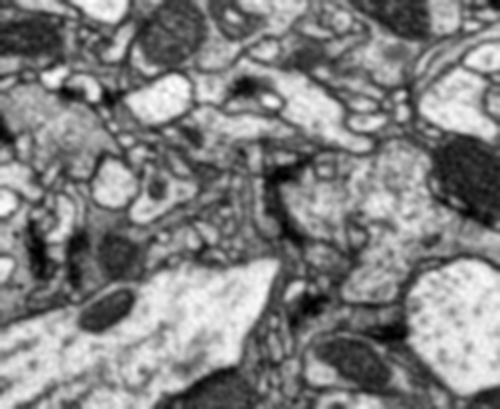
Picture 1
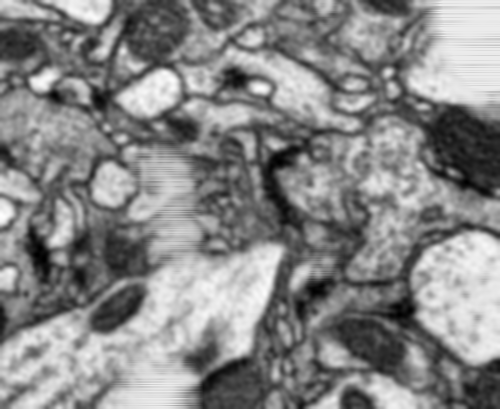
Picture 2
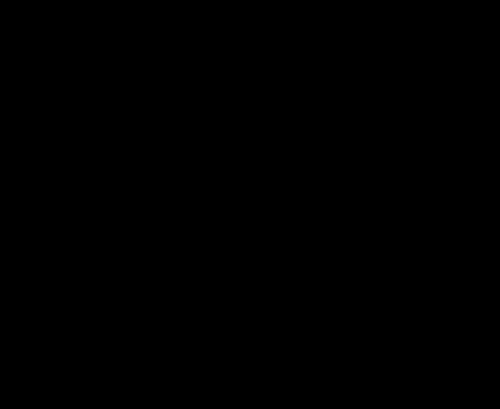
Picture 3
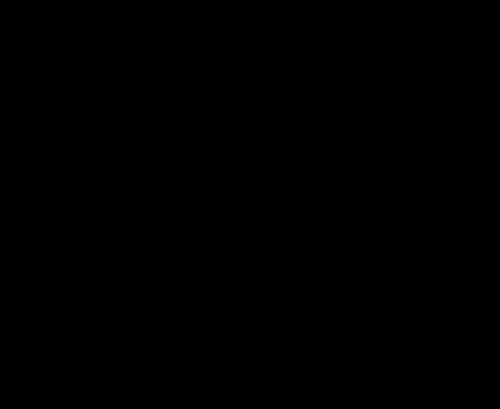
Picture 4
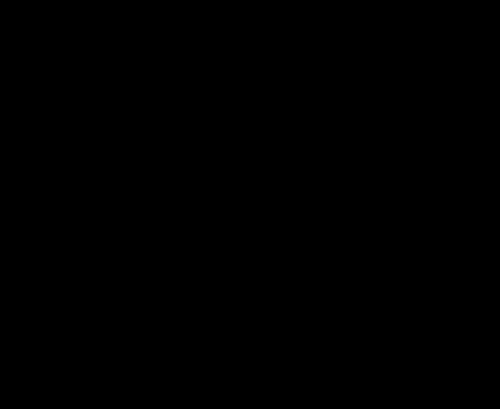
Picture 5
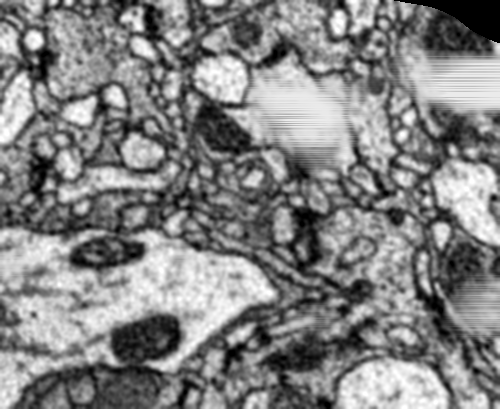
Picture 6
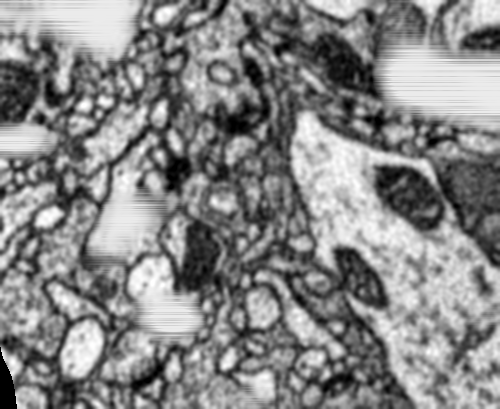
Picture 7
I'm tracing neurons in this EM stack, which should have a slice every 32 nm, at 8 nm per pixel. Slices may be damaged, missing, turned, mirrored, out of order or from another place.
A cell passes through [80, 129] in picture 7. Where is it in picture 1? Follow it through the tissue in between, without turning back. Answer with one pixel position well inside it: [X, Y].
[343, 19]

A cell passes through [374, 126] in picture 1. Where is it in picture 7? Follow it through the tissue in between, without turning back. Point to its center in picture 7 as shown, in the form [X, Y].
[160, 113]

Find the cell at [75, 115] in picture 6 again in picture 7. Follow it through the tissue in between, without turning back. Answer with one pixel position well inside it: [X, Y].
[263, 382]

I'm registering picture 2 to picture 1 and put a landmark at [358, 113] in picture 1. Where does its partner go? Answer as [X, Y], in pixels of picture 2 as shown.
[349, 93]

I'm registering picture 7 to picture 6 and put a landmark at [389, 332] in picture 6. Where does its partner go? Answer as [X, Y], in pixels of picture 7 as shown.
[274, 3]

